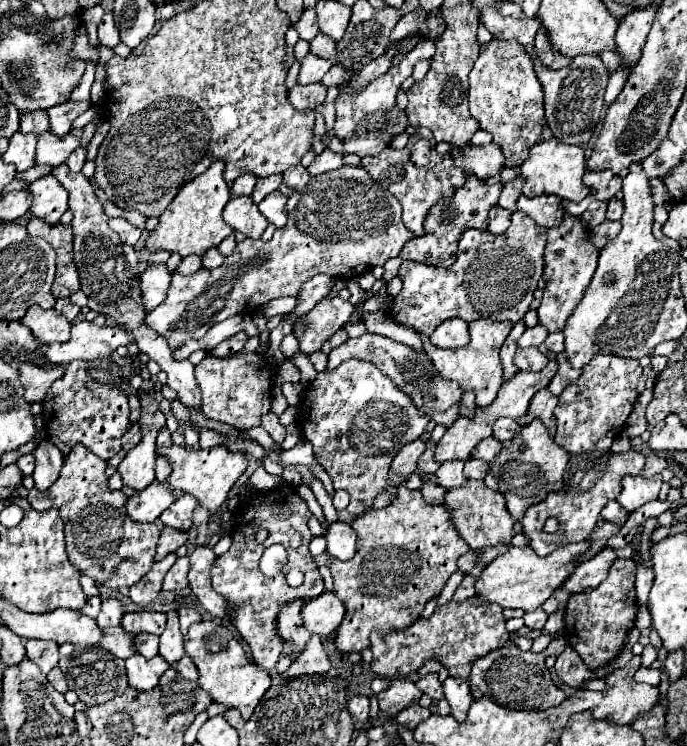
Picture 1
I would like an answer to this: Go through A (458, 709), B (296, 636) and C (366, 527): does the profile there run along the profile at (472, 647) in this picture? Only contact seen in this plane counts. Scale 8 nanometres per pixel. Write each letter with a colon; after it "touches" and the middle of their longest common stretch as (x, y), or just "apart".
A: touches (459, 678)
B: apart
C: touches (389, 626)

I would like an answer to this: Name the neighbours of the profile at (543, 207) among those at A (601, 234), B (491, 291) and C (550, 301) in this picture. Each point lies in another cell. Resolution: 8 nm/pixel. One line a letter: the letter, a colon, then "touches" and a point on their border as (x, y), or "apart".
A: apart
B: touches (532, 218)
C: touches (559, 223)

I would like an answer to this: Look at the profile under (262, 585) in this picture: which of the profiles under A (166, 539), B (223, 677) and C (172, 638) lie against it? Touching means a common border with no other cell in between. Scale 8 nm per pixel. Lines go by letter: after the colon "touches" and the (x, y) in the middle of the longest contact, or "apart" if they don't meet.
A: apart
B: touches (249, 653)
C: apart

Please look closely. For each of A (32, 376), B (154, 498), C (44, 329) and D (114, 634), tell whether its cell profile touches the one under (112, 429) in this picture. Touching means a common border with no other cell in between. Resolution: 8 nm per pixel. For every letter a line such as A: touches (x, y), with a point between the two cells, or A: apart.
A: touches (52, 383)
B: apart
C: apart
D: apart

